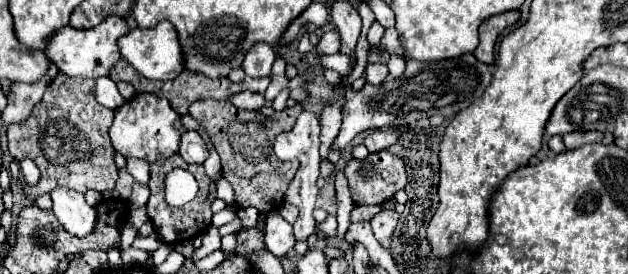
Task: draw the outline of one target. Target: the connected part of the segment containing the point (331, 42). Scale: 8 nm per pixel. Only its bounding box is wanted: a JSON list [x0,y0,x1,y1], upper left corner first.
[317,29,341,53]

